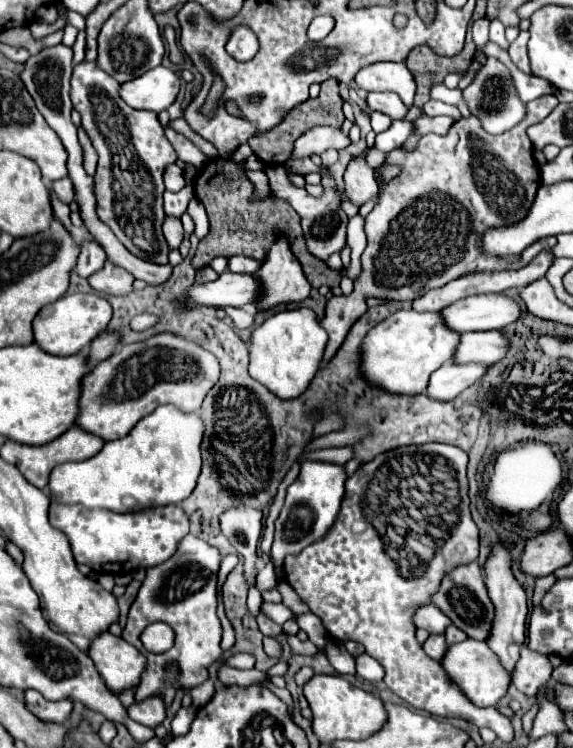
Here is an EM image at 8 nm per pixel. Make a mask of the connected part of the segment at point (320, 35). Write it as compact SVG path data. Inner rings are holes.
M318 16L310 24L307 30L307 36L310 39L324 39L334 27L332 17Z

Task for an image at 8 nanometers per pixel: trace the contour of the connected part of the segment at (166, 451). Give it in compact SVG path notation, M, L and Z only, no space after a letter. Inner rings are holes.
M161 405L153 413L145 415L137 421L137 425L129 431L127 437L109 441L103 449L79 463L57 465L49 475L49 499L55 503L79 503L87 509L107 509L113 513L121 513L121 499L131 495L141 503L141 509L151 507L167 507L177 505L193 491L197 483L197 475L201 471L201 419L197 413L181 413L173 405Z

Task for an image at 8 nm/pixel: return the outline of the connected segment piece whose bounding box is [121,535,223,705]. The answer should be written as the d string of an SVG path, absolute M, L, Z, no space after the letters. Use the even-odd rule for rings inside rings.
M187 535L181 539L175 555L171 559L167 559L165 563L157 565L157 567L149 567L147 569L147 577L137 593L137 599L133 601L131 609L129 609L129 617L127 617L127 625L121 633L121 637L131 643L133 647L137 647L145 657L147 657L147 667L141 675L141 683L137 687L135 693L135 701L141 701L145 697L163 695L165 705L169 705L173 701L173 687L165 687L163 685L163 673L165 673L165 665L169 661L177 661L179 669L181 669L181 677L179 677L179 685L189 689L189 687L197 687L201 683L207 681L207 667L221 657L221 623L217 619L217 571L219 571L219 561L221 555L217 549L213 549L211 545L207 545L205 541ZM155 621L165 621L173 627L175 631L175 645L161 653L149 653L141 641L139 635L141 631Z

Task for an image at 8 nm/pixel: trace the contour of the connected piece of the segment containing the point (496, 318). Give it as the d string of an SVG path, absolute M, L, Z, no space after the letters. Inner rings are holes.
M503 293L473 295L441 309L441 317L455 333L503 329L519 317L519 305Z

